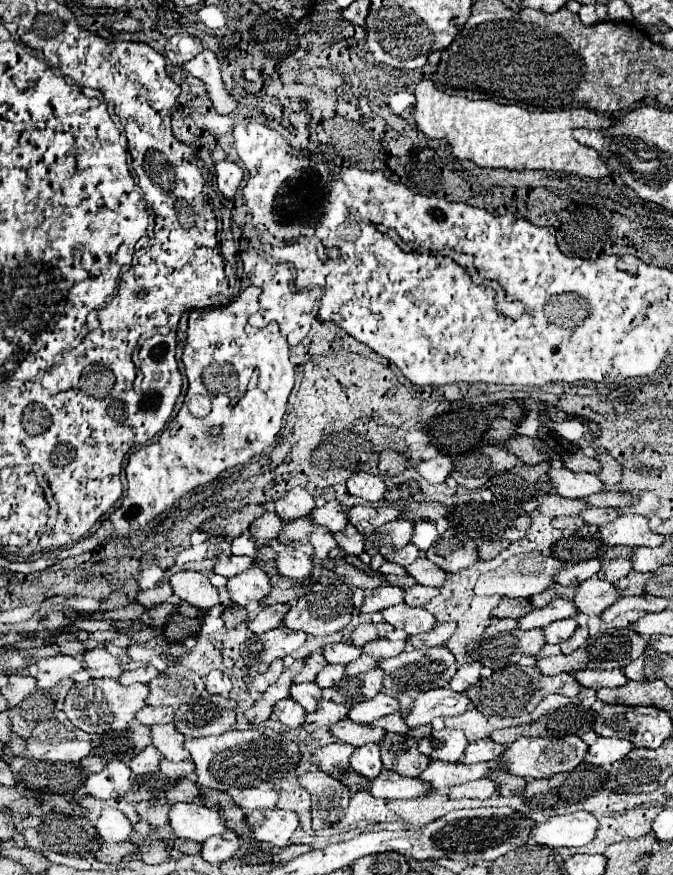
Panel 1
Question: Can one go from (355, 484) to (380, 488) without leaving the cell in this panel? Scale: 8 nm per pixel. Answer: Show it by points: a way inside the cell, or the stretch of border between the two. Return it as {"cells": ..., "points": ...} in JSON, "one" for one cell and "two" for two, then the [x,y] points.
{"cells":"one","points":[[369,478]]}

